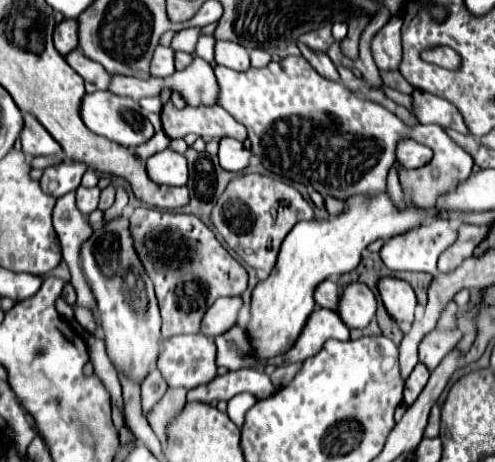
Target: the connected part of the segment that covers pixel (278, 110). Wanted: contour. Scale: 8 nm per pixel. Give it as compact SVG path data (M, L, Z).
M287 57L287 73L237 73L229 67L217 65L215 77L219 83L217 103L247 127L249 141L253 145L251 151L261 159L265 169L295 183L313 187L323 197L331 195L345 201L351 195L375 195L379 191L385 191L389 169L395 163L395 147L403 139L415 139L417 143L431 147L435 153L427 167L399 173L403 191L413 197L415 203L419 203L421 207L431 207L431 203L435 203L441 191L457 187L457 183L471 175L471 155L463 147L453 143L453 139L445 133L441 125L417 123L409 127L379 103L367 101L357 93L349 91L345 85L321 77L303 57Z

